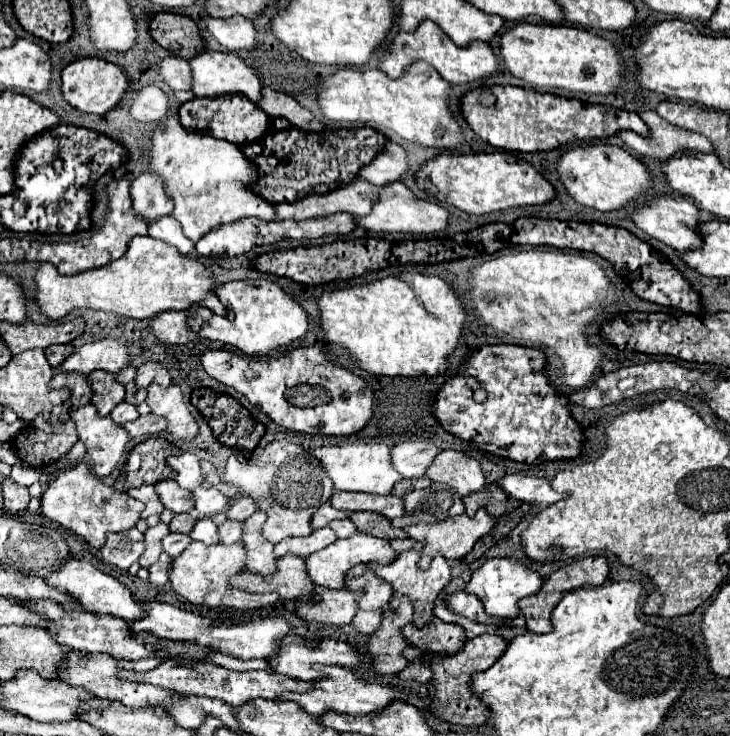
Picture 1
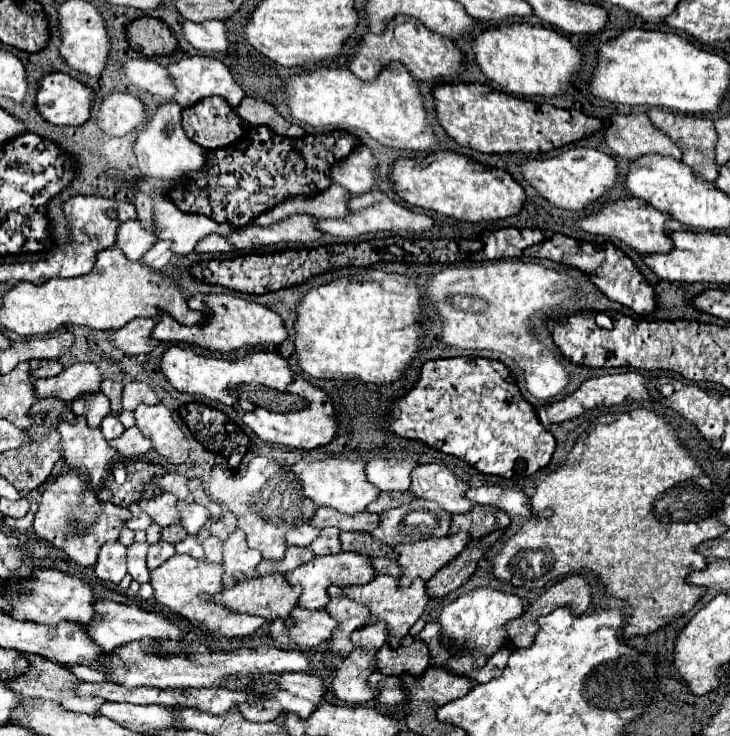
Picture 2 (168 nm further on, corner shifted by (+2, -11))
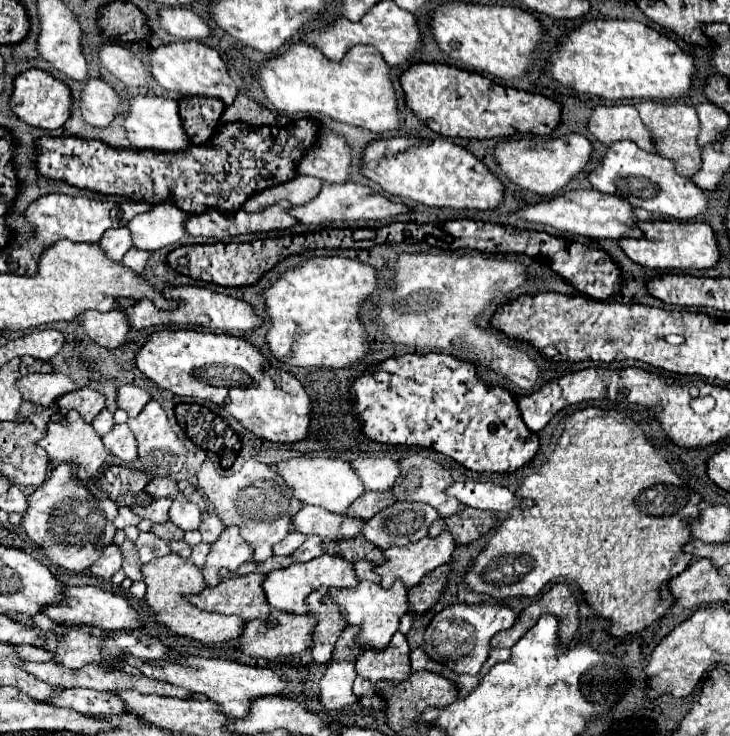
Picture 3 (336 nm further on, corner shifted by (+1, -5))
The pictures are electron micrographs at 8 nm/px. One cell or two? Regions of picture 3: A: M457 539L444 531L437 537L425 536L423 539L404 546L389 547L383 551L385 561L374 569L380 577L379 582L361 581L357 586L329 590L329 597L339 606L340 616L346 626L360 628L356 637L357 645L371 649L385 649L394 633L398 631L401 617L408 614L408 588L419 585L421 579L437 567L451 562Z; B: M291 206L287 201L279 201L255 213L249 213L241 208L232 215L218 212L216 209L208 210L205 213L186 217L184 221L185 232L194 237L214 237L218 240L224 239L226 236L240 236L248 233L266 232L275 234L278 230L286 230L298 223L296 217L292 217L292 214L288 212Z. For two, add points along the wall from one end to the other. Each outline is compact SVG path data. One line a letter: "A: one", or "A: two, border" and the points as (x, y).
A: two, border (378, 584), (388, 587), (399, 578), (407, 588)
B: one

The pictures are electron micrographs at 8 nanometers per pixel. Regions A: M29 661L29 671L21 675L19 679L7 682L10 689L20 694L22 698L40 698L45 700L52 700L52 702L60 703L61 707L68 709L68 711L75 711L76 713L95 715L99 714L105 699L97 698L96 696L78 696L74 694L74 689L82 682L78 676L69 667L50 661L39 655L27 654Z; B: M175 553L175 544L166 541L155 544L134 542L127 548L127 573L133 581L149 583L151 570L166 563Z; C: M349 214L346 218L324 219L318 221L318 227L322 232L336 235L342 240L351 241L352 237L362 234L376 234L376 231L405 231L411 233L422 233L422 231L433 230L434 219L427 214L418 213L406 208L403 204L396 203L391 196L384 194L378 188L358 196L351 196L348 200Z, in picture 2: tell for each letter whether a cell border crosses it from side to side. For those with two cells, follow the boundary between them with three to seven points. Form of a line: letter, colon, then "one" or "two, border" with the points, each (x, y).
A: one
B: two, border (151, 544), (147, 548), (146, 554), (146, 563), (150, 570)
C: one

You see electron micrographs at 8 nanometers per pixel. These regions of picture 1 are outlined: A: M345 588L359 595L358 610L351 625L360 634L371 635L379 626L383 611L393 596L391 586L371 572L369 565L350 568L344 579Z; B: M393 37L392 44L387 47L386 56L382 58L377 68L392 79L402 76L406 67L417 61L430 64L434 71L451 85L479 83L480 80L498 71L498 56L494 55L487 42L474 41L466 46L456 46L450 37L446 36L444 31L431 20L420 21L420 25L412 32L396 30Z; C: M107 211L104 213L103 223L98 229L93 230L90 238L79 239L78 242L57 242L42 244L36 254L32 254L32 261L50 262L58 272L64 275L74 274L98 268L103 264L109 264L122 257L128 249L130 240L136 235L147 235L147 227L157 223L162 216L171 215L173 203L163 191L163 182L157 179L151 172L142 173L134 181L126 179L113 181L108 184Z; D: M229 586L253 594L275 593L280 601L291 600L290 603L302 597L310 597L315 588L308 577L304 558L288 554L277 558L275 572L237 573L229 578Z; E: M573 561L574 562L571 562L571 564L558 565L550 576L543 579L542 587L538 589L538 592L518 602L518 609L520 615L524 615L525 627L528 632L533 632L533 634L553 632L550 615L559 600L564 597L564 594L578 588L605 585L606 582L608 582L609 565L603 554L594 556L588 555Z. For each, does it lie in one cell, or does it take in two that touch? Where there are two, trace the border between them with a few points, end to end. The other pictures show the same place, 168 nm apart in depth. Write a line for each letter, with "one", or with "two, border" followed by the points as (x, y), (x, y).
A: one
B: one
C: two, border (131, 182), (129, 184), (129, 195), (133, 211), (148, 225)
D: one
E: one

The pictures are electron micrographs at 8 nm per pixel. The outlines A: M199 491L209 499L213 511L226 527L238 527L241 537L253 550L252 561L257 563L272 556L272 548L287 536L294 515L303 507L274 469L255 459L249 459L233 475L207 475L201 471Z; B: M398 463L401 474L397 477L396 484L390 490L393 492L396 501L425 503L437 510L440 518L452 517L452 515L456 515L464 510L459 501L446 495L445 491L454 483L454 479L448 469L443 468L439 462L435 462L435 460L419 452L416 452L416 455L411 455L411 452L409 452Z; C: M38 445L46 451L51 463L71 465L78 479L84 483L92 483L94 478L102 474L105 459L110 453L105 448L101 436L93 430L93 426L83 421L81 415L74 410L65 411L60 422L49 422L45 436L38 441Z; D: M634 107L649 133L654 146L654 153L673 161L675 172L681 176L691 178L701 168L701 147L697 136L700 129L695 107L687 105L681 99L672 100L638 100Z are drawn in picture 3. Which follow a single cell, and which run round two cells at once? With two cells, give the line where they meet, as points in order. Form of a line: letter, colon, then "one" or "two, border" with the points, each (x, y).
A: one
B: one
C: one
D: one

